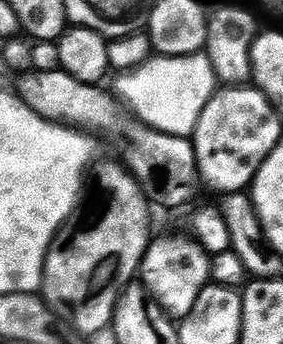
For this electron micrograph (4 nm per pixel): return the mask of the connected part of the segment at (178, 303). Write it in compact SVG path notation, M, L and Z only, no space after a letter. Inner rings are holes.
M154 237L139 271L140 281L149 291L150 299L174 320L189 315L191 308L195 308L195 300L199 300L199 292L211 282L211 256L200 242L189 238Z

